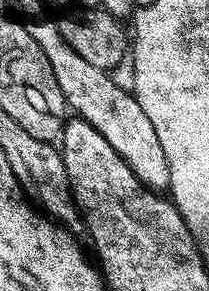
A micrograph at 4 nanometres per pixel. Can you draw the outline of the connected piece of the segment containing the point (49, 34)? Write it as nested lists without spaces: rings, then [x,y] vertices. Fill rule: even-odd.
[[[52,22],[31,23],[30,29],[38,48],[50,60],[50,68],[54,68],[54,80],[58,80],[58,88],[62,88],[62,96],[69,107],[72,106],[77,115],[86,119],[126,160],[126,164],[138,176],[138,180],[153,191],[160,192],[168,186],[168,165],[162,150],[162,140],[158,140],[158,132],[154,132],[154,124],[150,124],[150,116],[142,112],[142,104],[138,104],[135,93],[123,90],[115,82],[113,75],[107,70],[90,64],[84,60],[66,42],[63,29]]]

